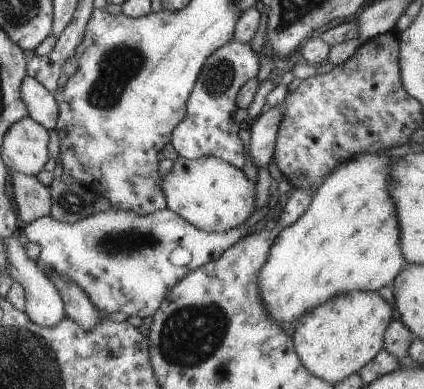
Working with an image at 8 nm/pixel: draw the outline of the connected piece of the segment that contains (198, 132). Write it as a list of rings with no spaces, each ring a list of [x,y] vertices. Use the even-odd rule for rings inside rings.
[[[231,39],[209,54],[199,68],[197,79],[186,101],[185,117],[171,130],[170,143],[182,158],[194,160],[198,157],[213,156],[233,167],[243,167],[245,154],[243,142],[237,136],[239,124],[233,121],[237,109],[237,90],[255,76],[259,69],[259,57],[249,42],[241,43]]]

